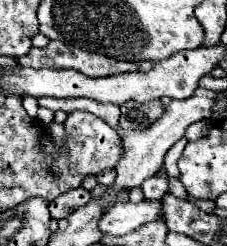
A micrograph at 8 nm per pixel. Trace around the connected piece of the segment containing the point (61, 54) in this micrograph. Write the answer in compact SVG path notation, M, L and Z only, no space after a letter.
M49 42L43 50L33 48L27 56L21 56L17 62L31 68L73 68L91 78L139 70L139 64L135 62L117 62L81 48L71 48L63 42Z

